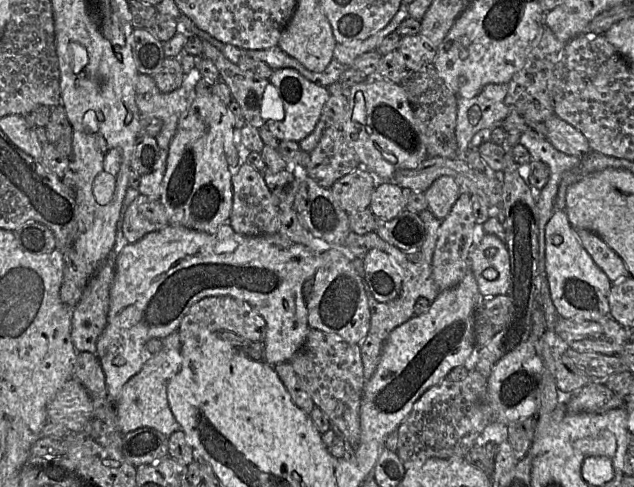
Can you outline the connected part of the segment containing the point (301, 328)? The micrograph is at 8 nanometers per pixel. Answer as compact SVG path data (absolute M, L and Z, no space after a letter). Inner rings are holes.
M229 222L220 225L213 234L168 224L137 242L127 244L115 258L107 324L97 341L96 351L112 401L117 401L124 385L141 370L141 352L146 348L147 341L151 338L164 339L178 331L190 308L206 297L230 296L247 302L266 322L264 361L271 366L290 362L309 332L308 310L302 287L324 265L324 258L319 255L306 245L294 243L279 233L261 236L238 234Z

